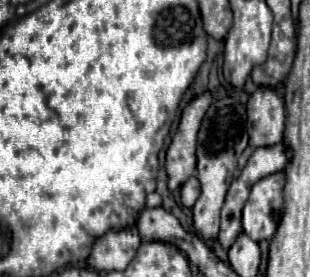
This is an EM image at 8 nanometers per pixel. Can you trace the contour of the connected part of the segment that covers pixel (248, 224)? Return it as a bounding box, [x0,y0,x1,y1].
[242,171,284,241]

